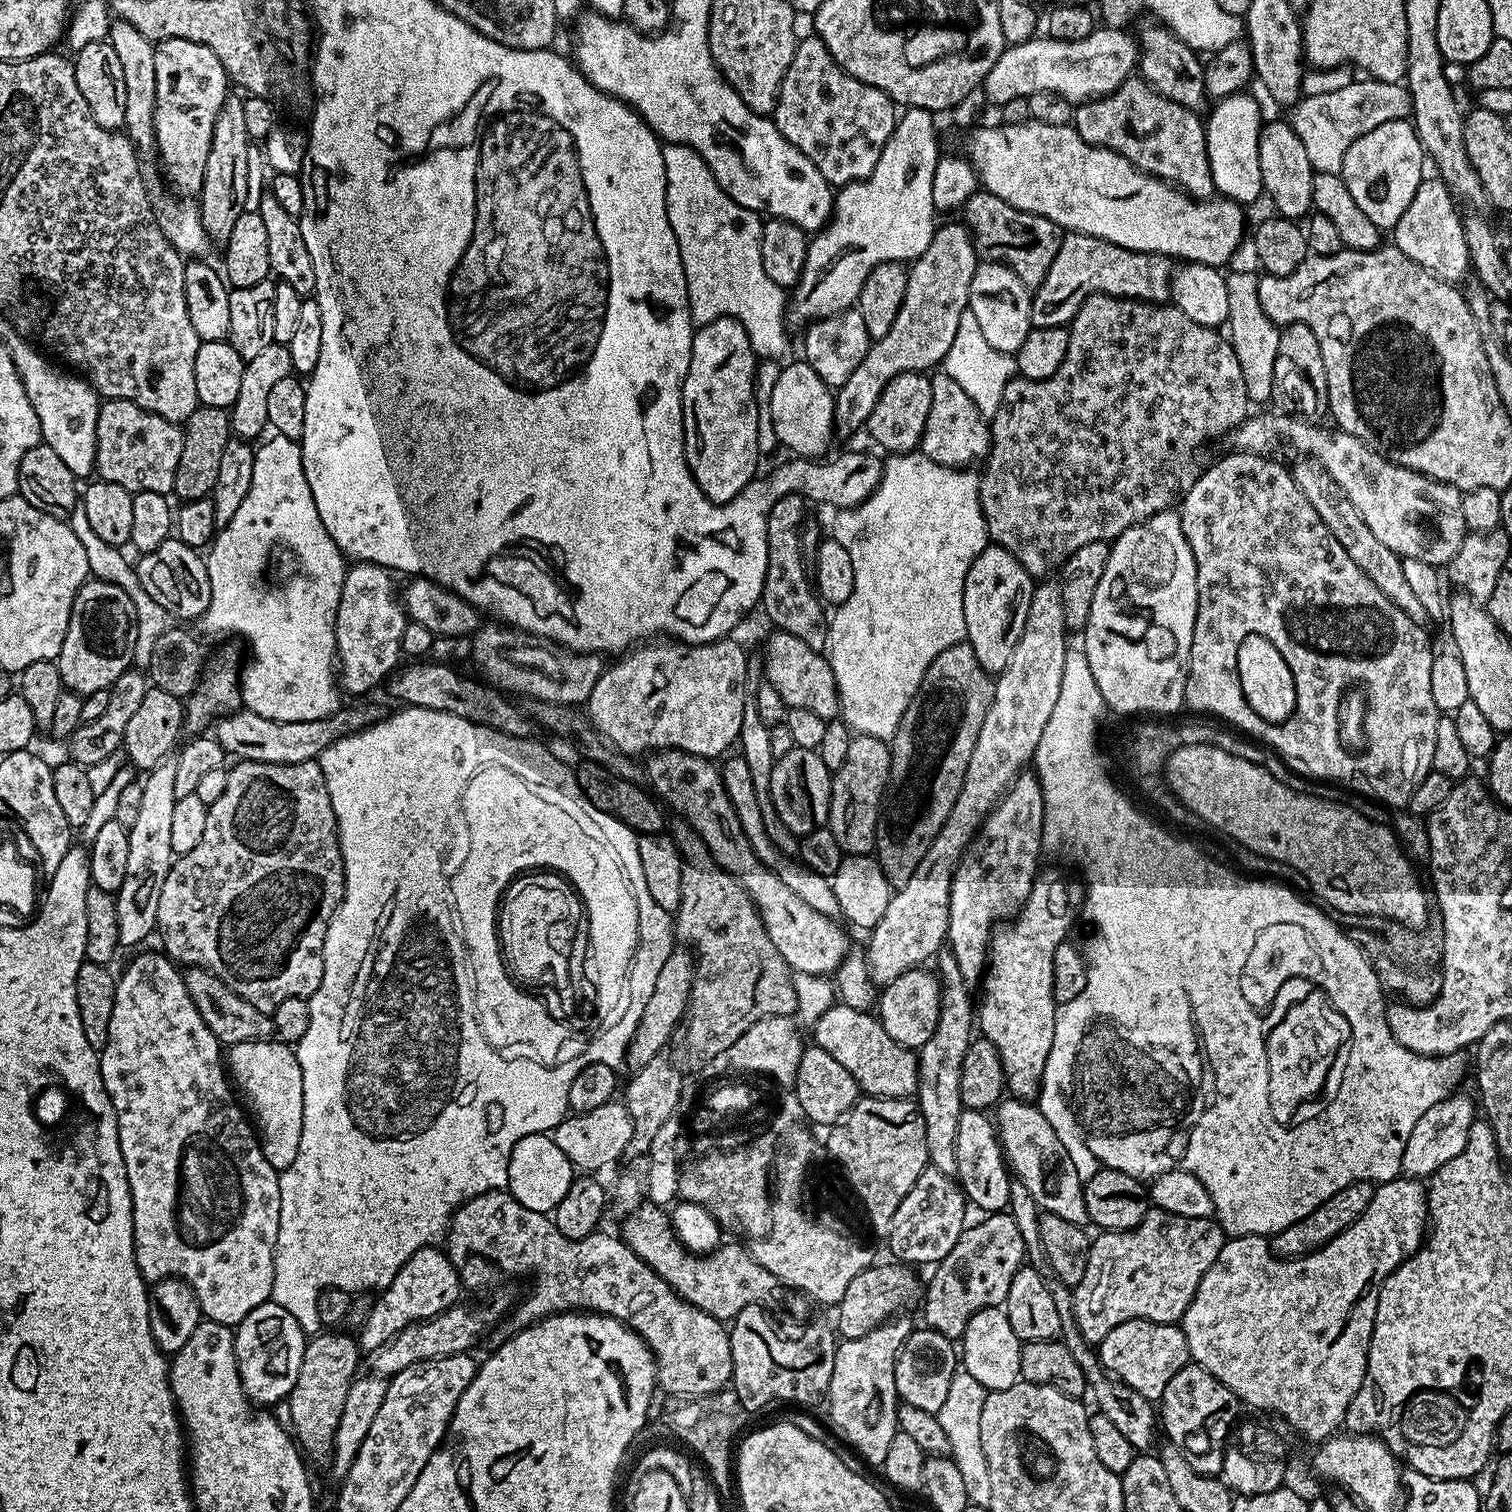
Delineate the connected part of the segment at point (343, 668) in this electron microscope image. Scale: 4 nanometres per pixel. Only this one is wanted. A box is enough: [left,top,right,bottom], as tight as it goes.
[336,562,409,698]

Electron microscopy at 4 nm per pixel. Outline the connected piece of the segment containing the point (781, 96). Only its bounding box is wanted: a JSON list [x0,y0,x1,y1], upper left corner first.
[774,34,898,186]

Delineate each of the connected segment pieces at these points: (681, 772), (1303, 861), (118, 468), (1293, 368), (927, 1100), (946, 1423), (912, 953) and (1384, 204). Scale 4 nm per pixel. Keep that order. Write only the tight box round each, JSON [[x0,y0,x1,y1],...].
[[646,748,850,976],[1162,744,1430,930],[95,400,184,494],[1274,324,1328,422],[914,950,974,1177],[935,1370,990,1510],[866,582,1070,986],[1342,119,1426,230]]

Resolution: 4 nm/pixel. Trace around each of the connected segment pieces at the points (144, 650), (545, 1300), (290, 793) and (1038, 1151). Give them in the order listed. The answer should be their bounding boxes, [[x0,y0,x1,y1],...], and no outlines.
[[70,506,172,670],[446,1190,732,1396],[156,760,344,1014],[994,1099,1087,1225]]

